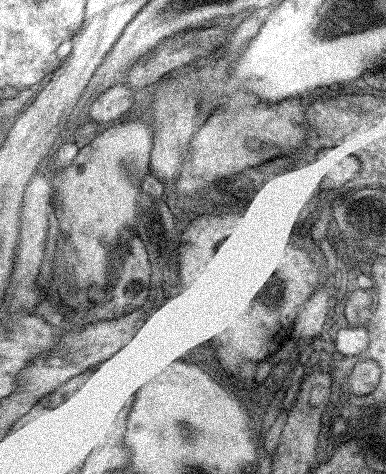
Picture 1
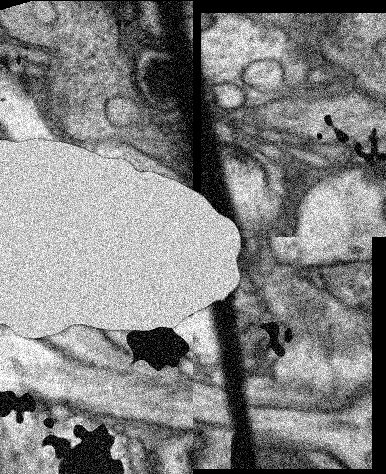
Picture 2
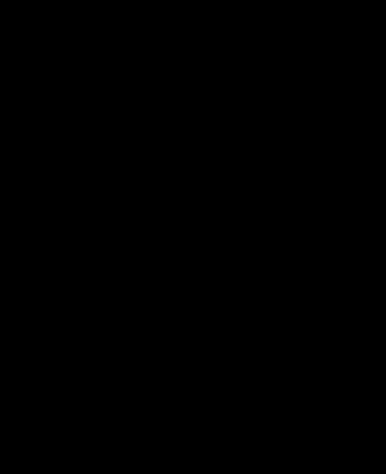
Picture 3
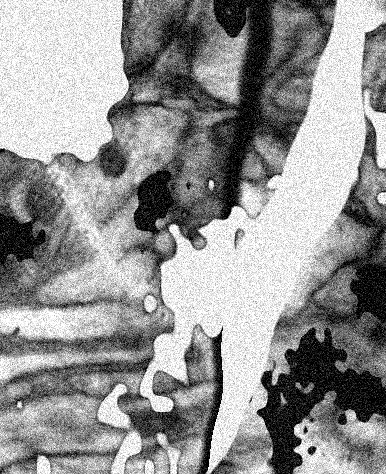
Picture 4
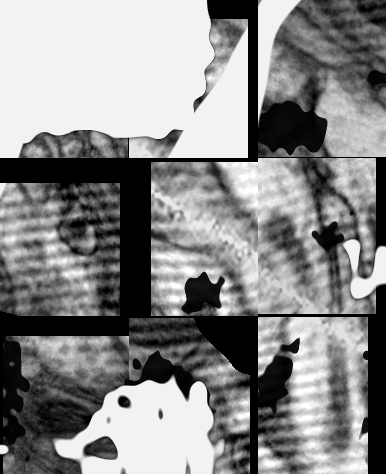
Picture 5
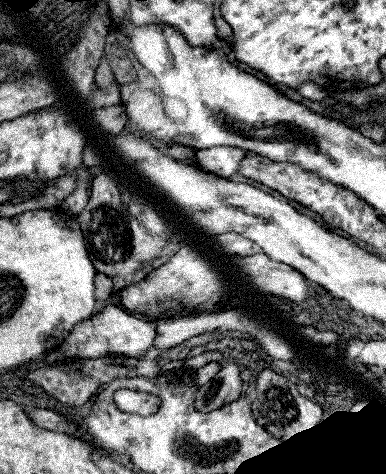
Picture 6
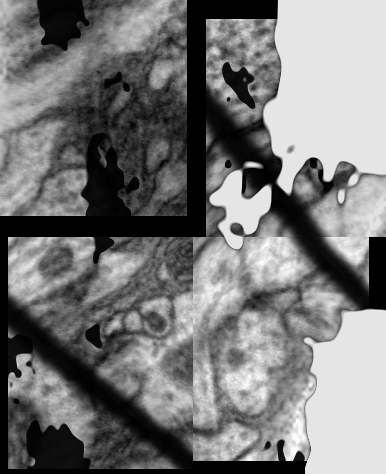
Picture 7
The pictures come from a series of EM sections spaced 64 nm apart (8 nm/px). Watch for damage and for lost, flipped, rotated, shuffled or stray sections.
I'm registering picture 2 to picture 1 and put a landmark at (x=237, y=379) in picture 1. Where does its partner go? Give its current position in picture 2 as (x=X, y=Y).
(x=287, y=197)

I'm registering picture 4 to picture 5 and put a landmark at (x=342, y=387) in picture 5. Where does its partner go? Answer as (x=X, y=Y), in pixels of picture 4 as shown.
(x=47, y=349)

